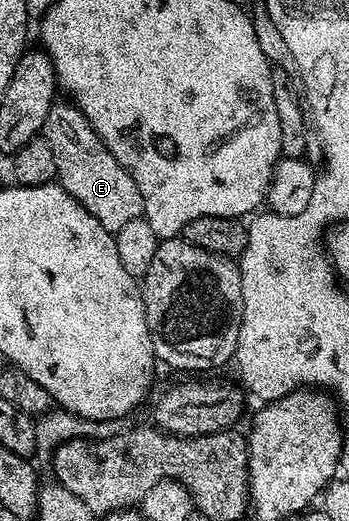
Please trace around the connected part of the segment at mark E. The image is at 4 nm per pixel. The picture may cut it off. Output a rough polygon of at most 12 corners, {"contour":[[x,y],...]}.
{"contour":[[72,102],[41,139],[57,183],[104,230],[143,215],[128,170]]}

